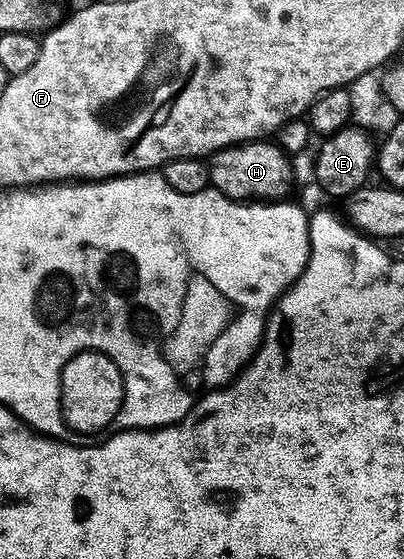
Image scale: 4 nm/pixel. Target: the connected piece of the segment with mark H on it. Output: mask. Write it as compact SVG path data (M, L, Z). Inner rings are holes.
M269 139L247 141L221 149L208 158L209 184L227 195L232 201L248 202L250 199L281 199L286 196L293 181L290 158L280 145Z

